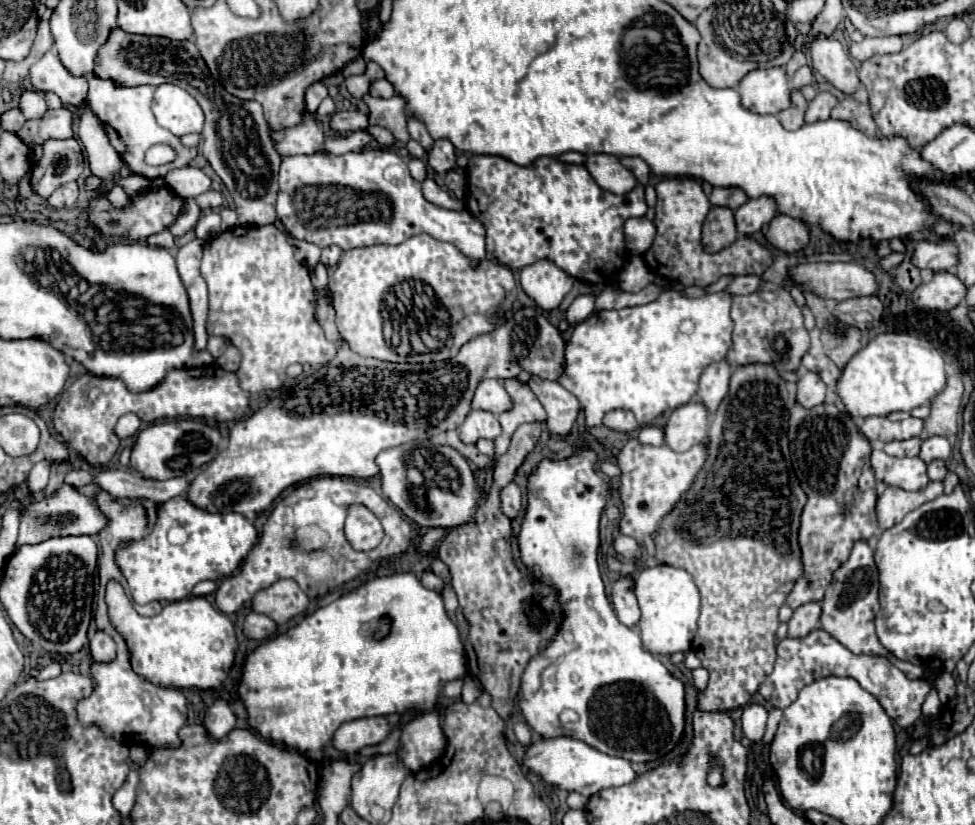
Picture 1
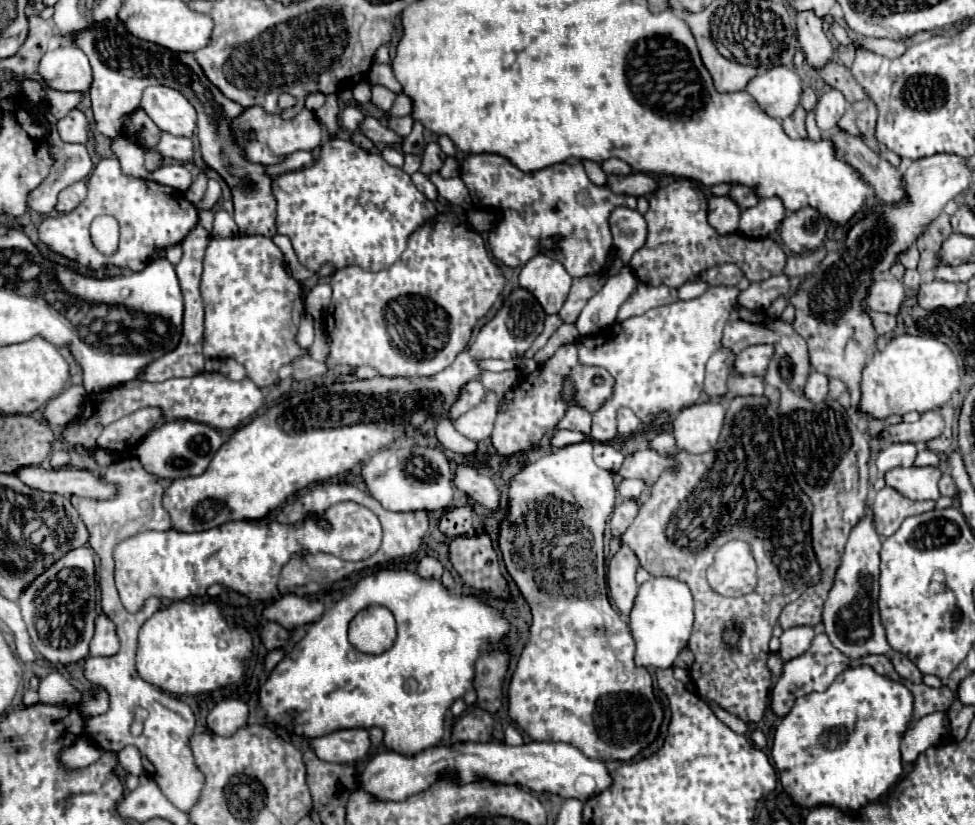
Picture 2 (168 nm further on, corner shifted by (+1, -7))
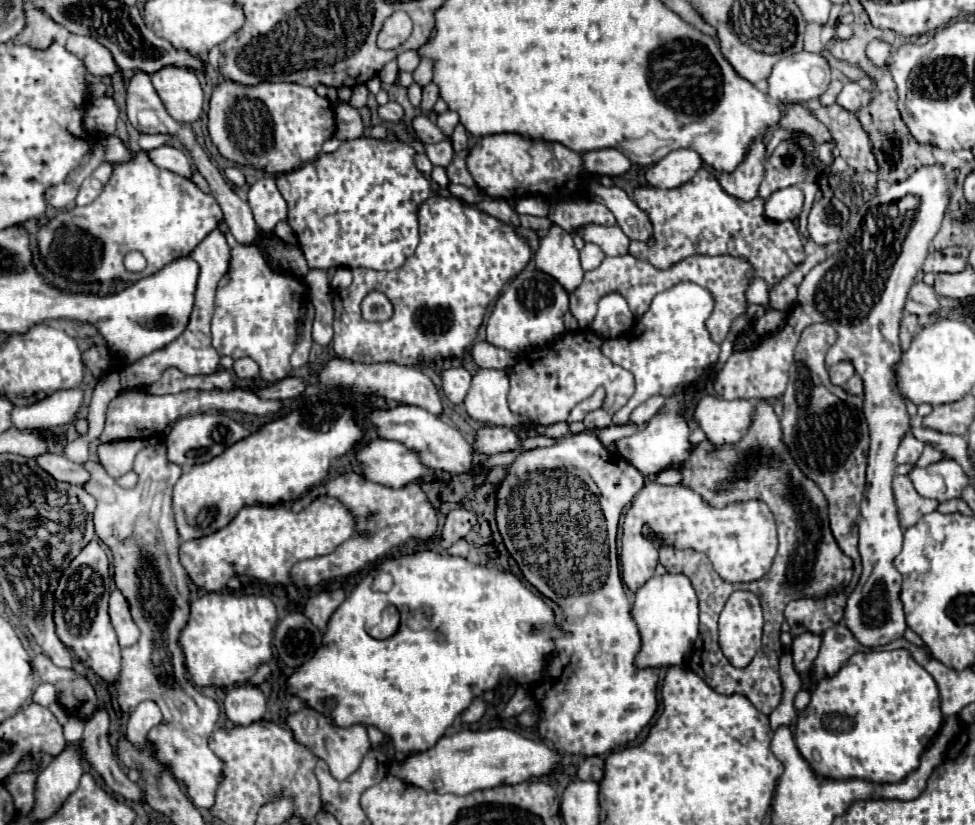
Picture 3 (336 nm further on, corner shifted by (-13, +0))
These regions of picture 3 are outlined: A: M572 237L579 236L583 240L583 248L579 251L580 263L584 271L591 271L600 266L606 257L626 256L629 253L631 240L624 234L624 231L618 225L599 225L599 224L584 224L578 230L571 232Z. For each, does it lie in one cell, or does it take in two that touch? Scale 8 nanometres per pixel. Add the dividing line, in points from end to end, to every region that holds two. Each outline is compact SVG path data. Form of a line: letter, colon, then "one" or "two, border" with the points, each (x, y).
A: two, border (584, 244), (586, 242), (595, 243), (607, 256)

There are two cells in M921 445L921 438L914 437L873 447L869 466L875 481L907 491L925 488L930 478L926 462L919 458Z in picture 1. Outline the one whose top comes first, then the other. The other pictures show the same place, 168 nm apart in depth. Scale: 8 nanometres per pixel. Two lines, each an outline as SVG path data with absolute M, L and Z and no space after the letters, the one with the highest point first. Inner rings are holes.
M919 437L884 443L881 448L886 454L896 457L919 457L922 441Z
M873 447L869 466L875 481L882 482L887 487L915 491L925 488L930 481L926 462L921 458L891 456L881 447Z

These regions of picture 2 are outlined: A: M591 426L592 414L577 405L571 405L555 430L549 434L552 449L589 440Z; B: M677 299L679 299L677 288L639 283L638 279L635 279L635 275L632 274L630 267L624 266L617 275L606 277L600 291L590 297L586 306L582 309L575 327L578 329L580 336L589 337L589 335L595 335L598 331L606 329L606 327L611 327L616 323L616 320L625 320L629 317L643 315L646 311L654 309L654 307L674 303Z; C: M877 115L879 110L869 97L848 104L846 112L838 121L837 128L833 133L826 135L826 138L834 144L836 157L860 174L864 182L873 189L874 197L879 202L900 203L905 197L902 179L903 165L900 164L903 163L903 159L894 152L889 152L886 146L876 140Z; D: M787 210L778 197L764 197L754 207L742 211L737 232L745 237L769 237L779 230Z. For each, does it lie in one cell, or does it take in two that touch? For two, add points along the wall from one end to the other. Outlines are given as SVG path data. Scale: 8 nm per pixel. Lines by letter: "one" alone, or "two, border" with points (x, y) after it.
A: two, border (556, 427), (580, 430), (589, 437)
B: two, border (638, 282), (617, 310), (617, 319)
C: two, border (837, 128), (856, 134), (871, 150), (901, 169)
D: one

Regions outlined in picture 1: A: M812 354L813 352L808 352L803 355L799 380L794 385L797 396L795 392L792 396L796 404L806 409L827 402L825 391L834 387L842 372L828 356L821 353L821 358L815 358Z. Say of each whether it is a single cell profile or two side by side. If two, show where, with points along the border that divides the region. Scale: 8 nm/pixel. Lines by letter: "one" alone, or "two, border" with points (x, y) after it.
A: two, border (801, 369), (804, 368), (812, 371), (828, 388)

